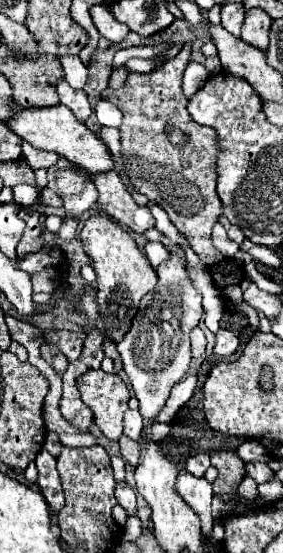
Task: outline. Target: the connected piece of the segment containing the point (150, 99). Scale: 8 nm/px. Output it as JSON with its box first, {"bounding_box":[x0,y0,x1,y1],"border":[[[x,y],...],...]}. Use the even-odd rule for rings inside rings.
{"bounding_box":[102,44,224,266],"border":[[[184,44],[182,52],[168,60],[164,66],[152,70],[150,74],[132,72],[120,90],[106,88],[102,98],[114,102],[124,118],[120,130],[120,154],[126,166],[126,174],[132,186],[144,194],[150,202],[158,202],[170,216],[170,222],[180,234],[188,238],[194,252],[206,266],[218,264],[224,256],[212,246],[210,232],[212,226],[222,216],[222,202],[216,194],[216,134],[208,126],[196,124],[186,110],[186,96],[182,94],[182,74],[190,62],[190,44]],[[174,124],[180,132],[188,136],[188,142],[174,146],[168,140],[166,126]]]}

